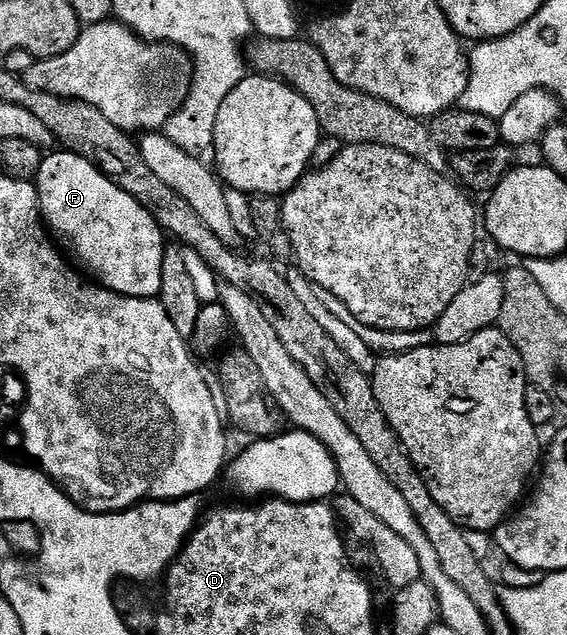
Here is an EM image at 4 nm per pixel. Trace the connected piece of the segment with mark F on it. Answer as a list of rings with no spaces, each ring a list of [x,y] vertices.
[[[65,150],[57,151],[51,156],[50,153],[43,155],[42,165],[36,177],[38,211],[42,213],[45,227],[57,237],[60,244],[62,239],[61,247],[75,261],[78,259],[83,264],[81,267],[101,287],[110,292],[119,292],[121,296],[135,296],[141,300],[157,297],[160,290],[160,270],[164,266],[168,240],[161,226],[154,220],[154,215],[144,206],[140,206],[140,202],[136,202],[132,194],[124,194],[120,186],[112,183],[96,165],[88,162],[83,156]]]

